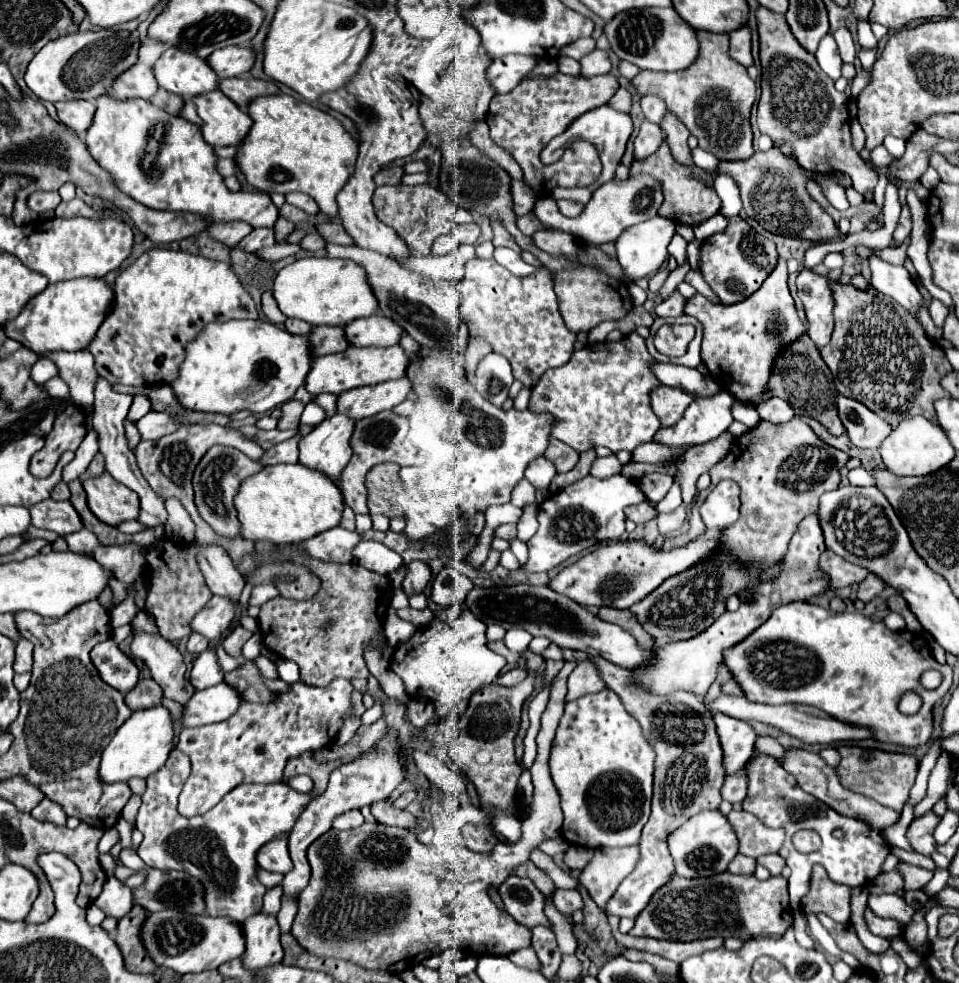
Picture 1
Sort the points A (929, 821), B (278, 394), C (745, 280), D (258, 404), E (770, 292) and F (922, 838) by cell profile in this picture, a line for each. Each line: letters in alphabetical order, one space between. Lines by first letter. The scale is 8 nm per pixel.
A F
B D
C
E

